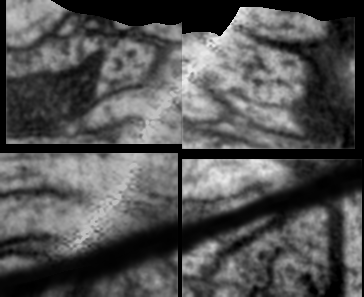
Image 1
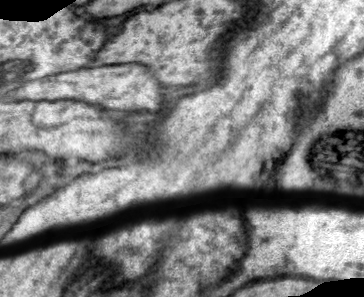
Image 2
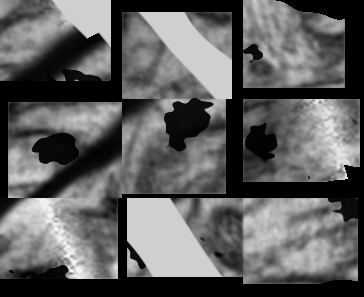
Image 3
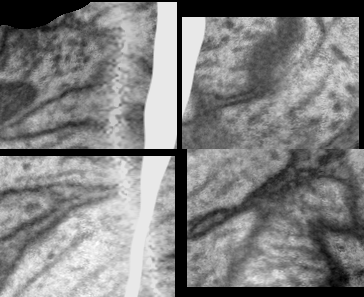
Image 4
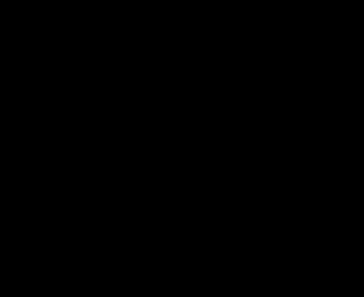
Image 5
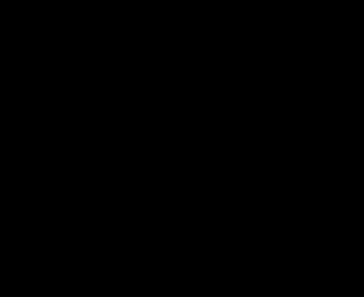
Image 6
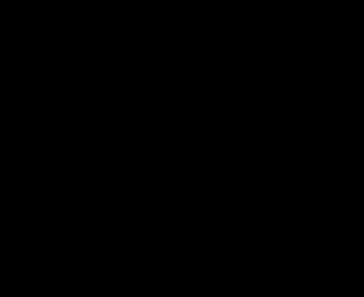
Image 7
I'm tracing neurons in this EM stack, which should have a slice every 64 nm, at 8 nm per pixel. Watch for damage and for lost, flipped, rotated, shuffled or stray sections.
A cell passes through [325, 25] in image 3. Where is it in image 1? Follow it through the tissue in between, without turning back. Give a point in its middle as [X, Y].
[182, 43]

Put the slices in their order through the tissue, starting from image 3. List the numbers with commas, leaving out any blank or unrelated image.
3, 2, 4, 1

